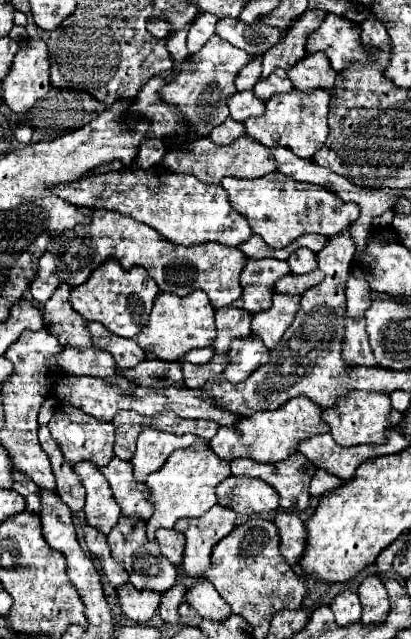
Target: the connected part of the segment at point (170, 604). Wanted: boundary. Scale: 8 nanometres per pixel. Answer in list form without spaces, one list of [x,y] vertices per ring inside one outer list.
[[[180,577],[180,581],[168,589],[164,595],[162,595],[162,601],[160,601],[160,609],[158,609],[158,615],[162,617],[162,621],[166,623],[176,623],[180,619],[178,615],[178,605],[184,601],[184,593],[186,593],[186,581],[188,577]]]

